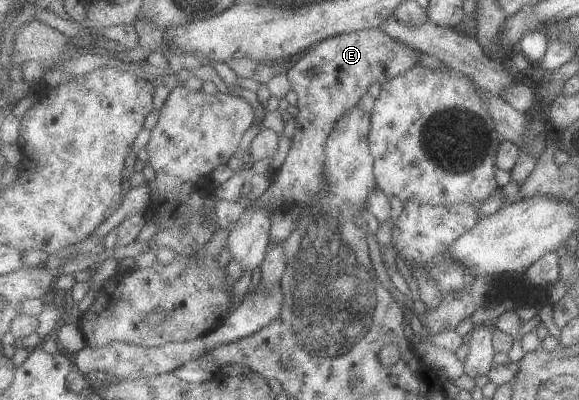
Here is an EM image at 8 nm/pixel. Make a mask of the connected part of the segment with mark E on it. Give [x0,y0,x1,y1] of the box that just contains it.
[254,28,421,209]

